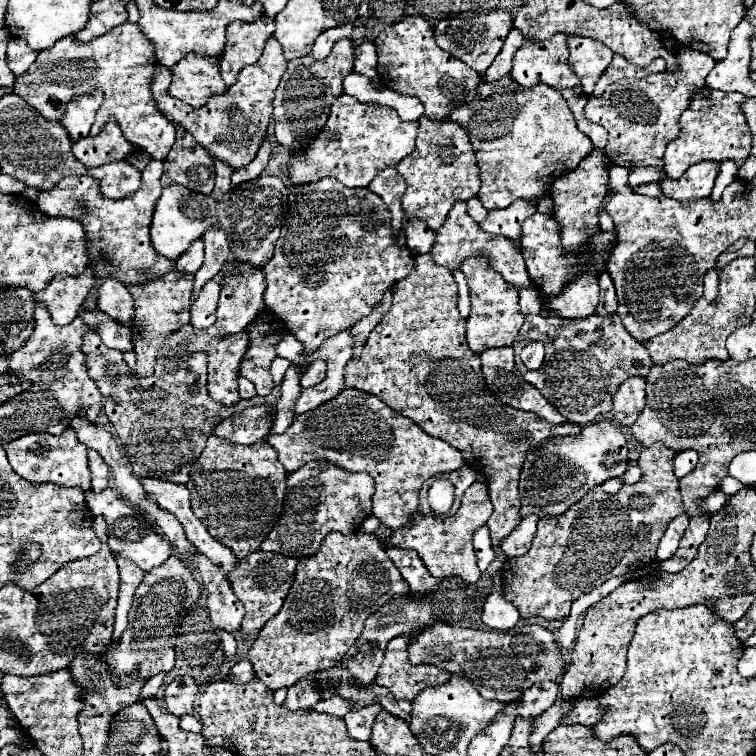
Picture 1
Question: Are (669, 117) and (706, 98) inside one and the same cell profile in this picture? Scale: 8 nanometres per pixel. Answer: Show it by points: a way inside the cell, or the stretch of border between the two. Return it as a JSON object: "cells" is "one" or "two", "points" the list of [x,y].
{"cells":"two","points":[[664,167],[664,156],[667,145],[679,136],[681,130],[679,119],[681,118],[683,111],[686,111],[689,108],[692,98],[705,86]]}

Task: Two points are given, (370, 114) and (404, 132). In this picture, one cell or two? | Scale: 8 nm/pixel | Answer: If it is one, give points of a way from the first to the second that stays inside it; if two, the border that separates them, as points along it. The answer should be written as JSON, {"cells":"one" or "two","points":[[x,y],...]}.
{"cells":"one","points":[[399,135]]}

